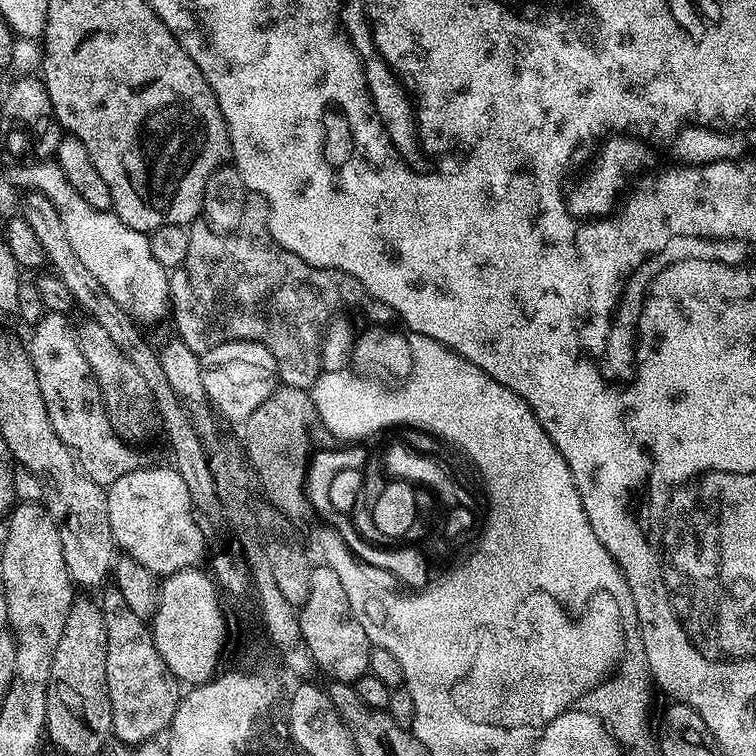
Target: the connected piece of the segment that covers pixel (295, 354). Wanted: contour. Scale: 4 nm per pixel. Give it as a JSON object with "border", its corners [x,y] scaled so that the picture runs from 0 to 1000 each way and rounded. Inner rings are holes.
{"border":[[[294,220],[272,241],[270,271],[249,302],[251,331],[246,347],[225,365],[225,418],[233,422],[231,443],[261,468],[306,450],[339,450],[362,468],[365,495],[377,513],[411,515],[423,496],[425,443],[455,401],[484,397],[479,373],[446,354],[422,354],[394,336],[384,336],[357,310],[354,269],[320,241],[311,221]]]}

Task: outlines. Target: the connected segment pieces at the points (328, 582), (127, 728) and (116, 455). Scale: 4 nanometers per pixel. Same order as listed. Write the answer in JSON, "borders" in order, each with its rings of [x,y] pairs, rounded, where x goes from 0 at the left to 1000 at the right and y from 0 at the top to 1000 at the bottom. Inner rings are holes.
{"borders":[[[[423,743],[410,759],[410,791],[394,806],[397,832],[405,854],[410,854],[414,877],[439,899],[468,902],[474,897],[488,893],[489,865],[493,849],[479,833],[479,823],[468,817],[468,807],[463,807],[463,796],[458,791],[458,779],[452,769],[437,749]]],[[[151,775],[136,779],[138,821],[140,823],[140,907],[148,935],[148,966],[165,984],[200,980],[228,956],[241,919],[239,901],[220,881],[201,843],[201,832],[172,802]]],[[[60,411],[49,429],[41,430],[42,451],[36,451],[34,464],[42,476],[45,495],[50,495],[50,516],[56,516],[56,532],[61,532],[61,548],[66,553],[66,563],[71,563],[71,574],[82,579],[82,585],[95,597],[101,612],[124,638],[139,643],[156,638],[161,627],[176,624],[183,616],[181,594],[171,590],[151,574],[146,558],[140,553],[138,533],[122,497],[119,484],[114,484],[114,474],[108,474],[108,463],[103,463],[101,439],[90,430],[91,419],[83,413]]]]}

